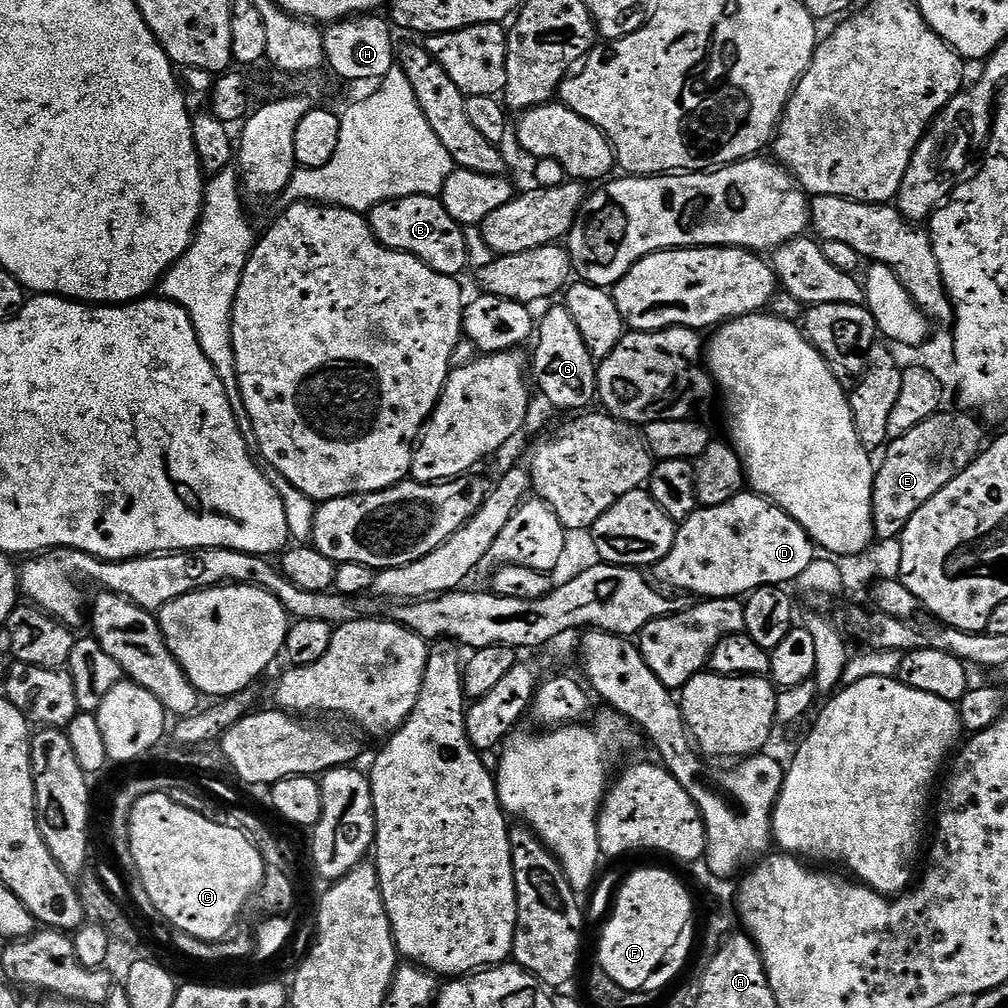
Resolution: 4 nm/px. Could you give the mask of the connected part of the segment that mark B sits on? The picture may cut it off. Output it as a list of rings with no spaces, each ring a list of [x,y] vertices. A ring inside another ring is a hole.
[[[403,196],[397,200],[387,200],[375,204],[372,211],[367,213],[366,219],[378,242],[382,242],[387,248],[414,254],[414,258],[426,262],[426,266],[438,270],[438,274],[460,278],[468,268],[468,240],[464,237],[465,225],[454,222],[444,203],[435,196]]]

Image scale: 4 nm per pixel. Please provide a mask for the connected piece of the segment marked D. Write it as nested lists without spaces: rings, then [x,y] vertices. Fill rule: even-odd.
[[[745,490],[722,506],[697,507],[696,512],[677,527],[670,554],[655,564],[654,572],[661,585],[669,584],[680,592],[693,592],[696,598],[730,600],[747,597],[748,593],[759,588],[791,585],[817,556],[818,549],[806,530],[802,530],[802,526],[794,522],[786,510],[757,492]]]

